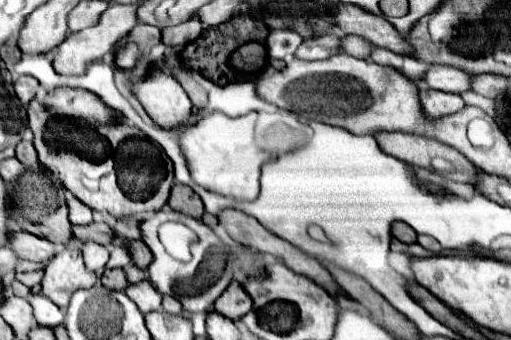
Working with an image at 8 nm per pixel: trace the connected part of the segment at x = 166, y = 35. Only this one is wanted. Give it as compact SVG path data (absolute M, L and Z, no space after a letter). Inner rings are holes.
M197 17L189 19L187 23L179 23L179 25L173 25L173 27L163 27L161 29L161 41L167 45L167 47L183 47L191 41L195 41L203 31L203 25L199 23Z

